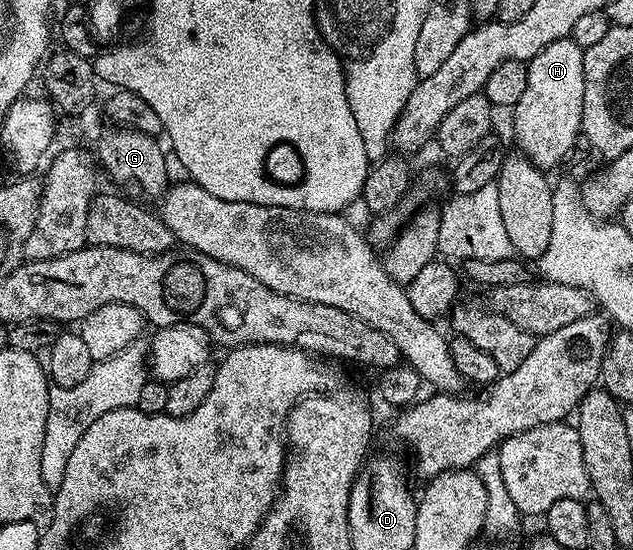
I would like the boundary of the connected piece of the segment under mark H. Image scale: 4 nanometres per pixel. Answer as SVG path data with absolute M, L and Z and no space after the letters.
M568 36L543 47L539 55L529 58L527 62L527 87L523 91L523 96L519 98L519 103L511 110L513 137L517 140L516 148L542 171L550 171L549 169L555 168L560 161L564 162L569 156L575 137L581 133L584 58L585 50L574 43L572 36Z

